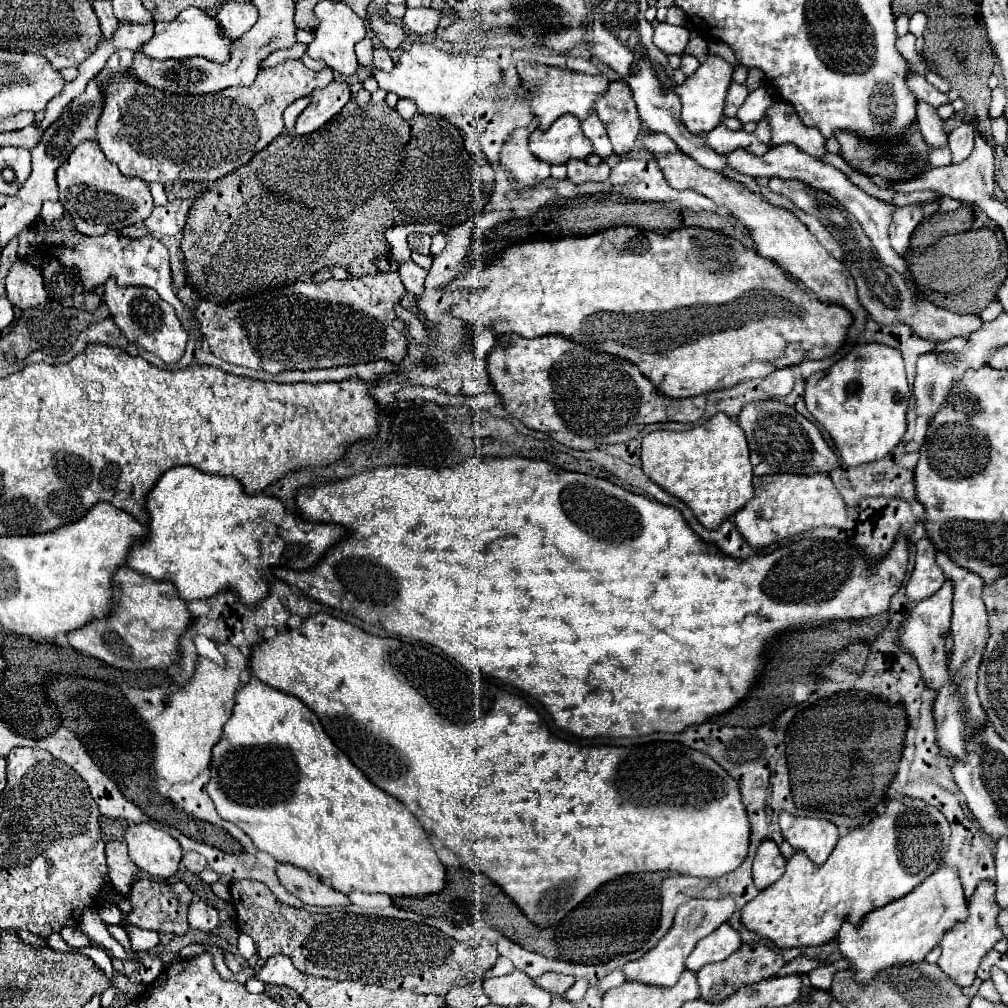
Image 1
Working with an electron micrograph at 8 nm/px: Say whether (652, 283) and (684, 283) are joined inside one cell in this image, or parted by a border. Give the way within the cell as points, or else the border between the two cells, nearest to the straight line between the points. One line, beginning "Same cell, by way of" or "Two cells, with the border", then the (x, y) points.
Same cell, by way of (672, 285)

